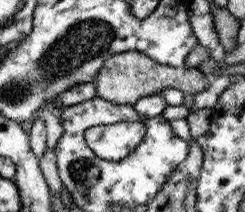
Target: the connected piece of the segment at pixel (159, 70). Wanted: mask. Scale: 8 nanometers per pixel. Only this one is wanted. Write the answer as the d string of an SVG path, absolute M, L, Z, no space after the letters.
M126 51L115 53L103 63L97 74L97 97L107 99L111 103L127 104L133 106L134 103L154 93L160 93L168 87L179 88L184 95L191 94L197 96L209 88L206 76L202 69L189 70L185 66L168 67L156 63L148 55L140 51Z

